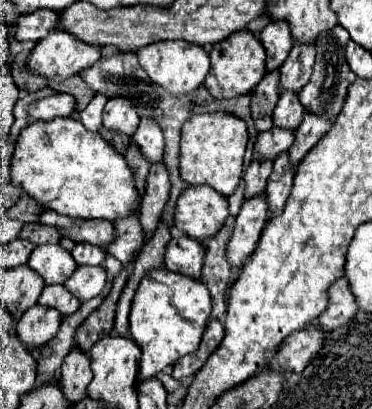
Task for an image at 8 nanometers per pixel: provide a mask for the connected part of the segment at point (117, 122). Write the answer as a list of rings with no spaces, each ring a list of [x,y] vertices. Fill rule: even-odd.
[[[110,97],[104,107],[104,127],[110,131],[120,131],[126,135],[134,135],[140,123],[140,115],[136,113],[134,103],[128,97]]]

